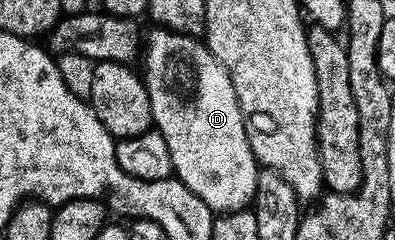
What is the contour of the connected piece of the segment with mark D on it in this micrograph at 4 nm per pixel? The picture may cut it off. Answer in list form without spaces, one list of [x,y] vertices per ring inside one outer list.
[[[161,28],[151,29],[146,38],[146,74],[144,81],[148,88],[148,96],[152,100],[152,116],[158,133],[167,141],[171,152],[173,173],[204,204],[215,208],[246,208],[256,196],[256,184],[260,167],[252,152],[252,144],[248,144],[246,121],[240,108],[240,100],[236,96],[236,88],[232,84],[232,76],[216,60],[216,56],[205,41],[188,34],[177,34]]]

